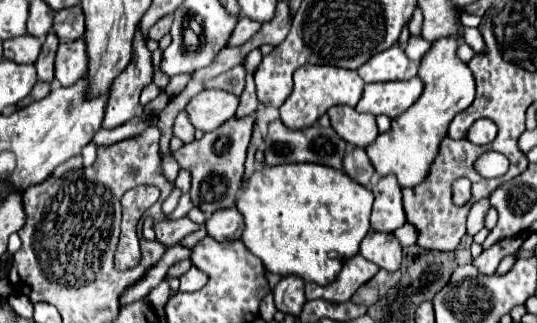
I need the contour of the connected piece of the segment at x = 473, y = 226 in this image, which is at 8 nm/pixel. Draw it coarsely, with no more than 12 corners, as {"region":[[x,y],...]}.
{"region":[[477,200],[471,204],[467,226],[475,236],[484,228],[485,212],[489,200]]}

